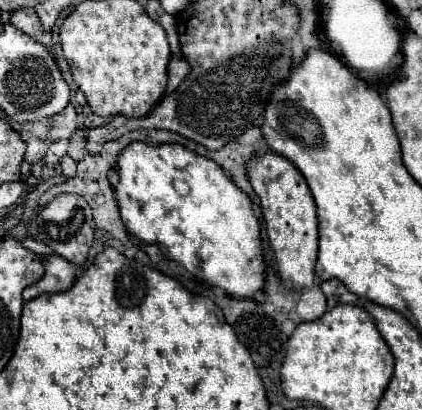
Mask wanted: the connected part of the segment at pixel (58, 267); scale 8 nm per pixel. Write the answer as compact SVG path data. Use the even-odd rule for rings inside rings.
M57 254L41 256L41 264L45 268L45 274L41 276L41 280L37 284L31 284L31 288L23 290L25 300L31 300L31 298L45 294L45 292L67 290L73 284L73 280L77 278L77 270L73 268L73 264L63 260Z

